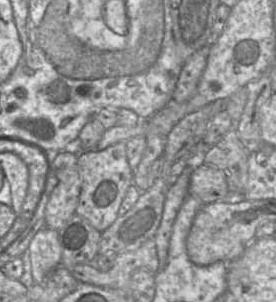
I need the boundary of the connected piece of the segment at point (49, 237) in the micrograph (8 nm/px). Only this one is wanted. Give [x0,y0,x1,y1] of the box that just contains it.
[28,226,62,284]

